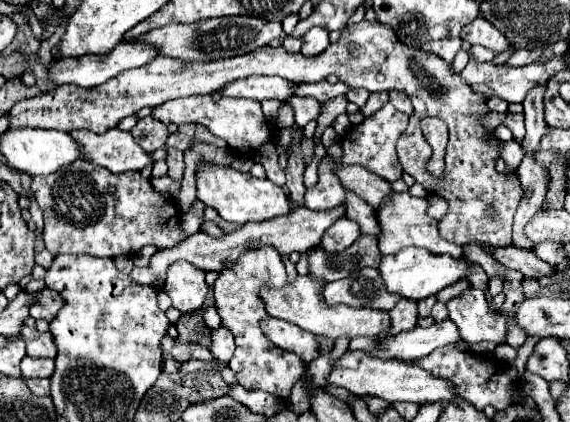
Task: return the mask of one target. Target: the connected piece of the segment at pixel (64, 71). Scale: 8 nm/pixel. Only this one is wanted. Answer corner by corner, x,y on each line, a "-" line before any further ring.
121,42
119,46
115,46
109,54
105,56
95,56
95,54
87,54
85,58
61,58
61,60
53,60
53,64
47,68
47,80
55,86
61,84
75,84
75,86
83,86
83,88
93,88
99,86
103,82
107,82
109,78
131,70
131,68
139,68
143,64
147,64
151,58
155,58
157,52
153,46
143,44
143,42

